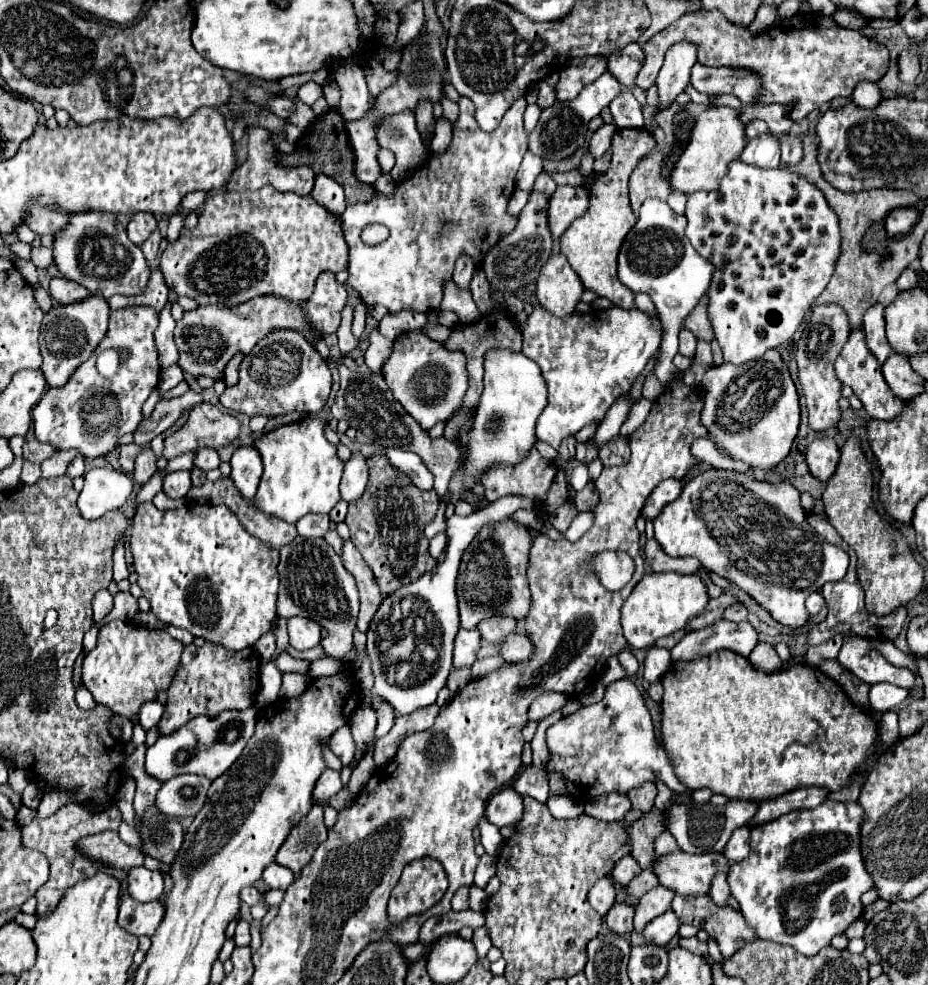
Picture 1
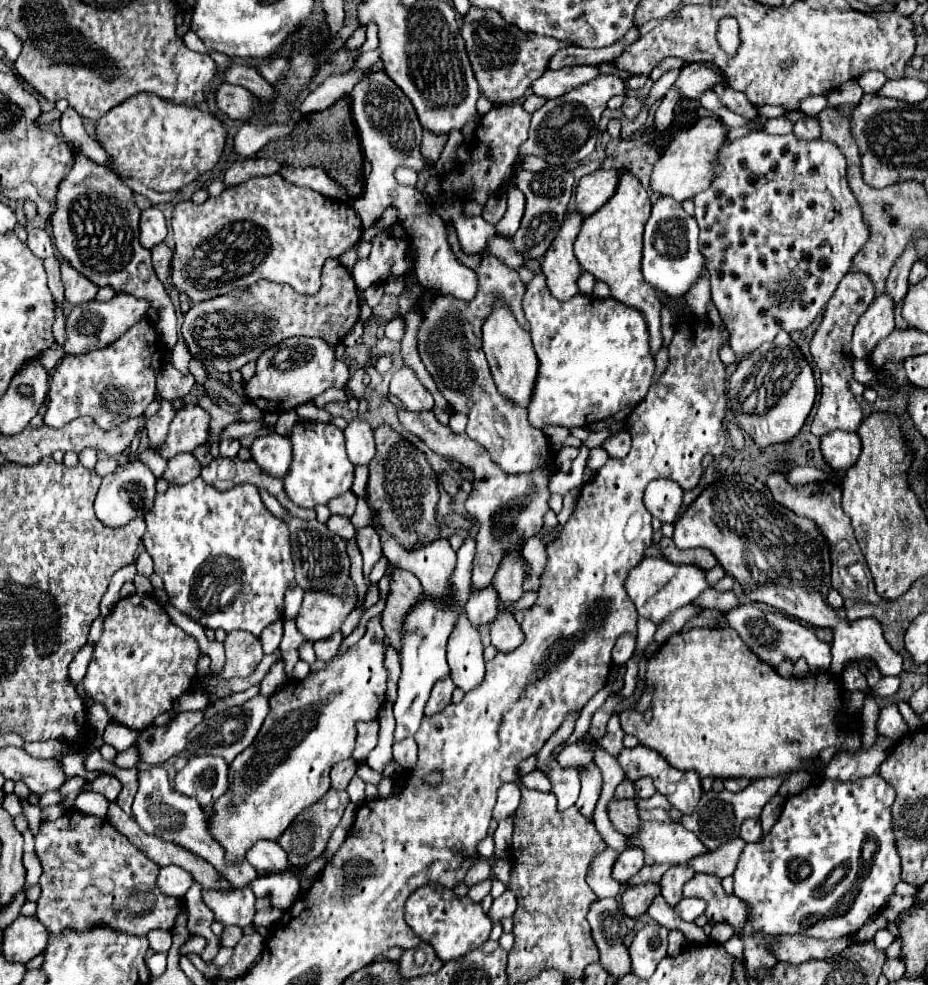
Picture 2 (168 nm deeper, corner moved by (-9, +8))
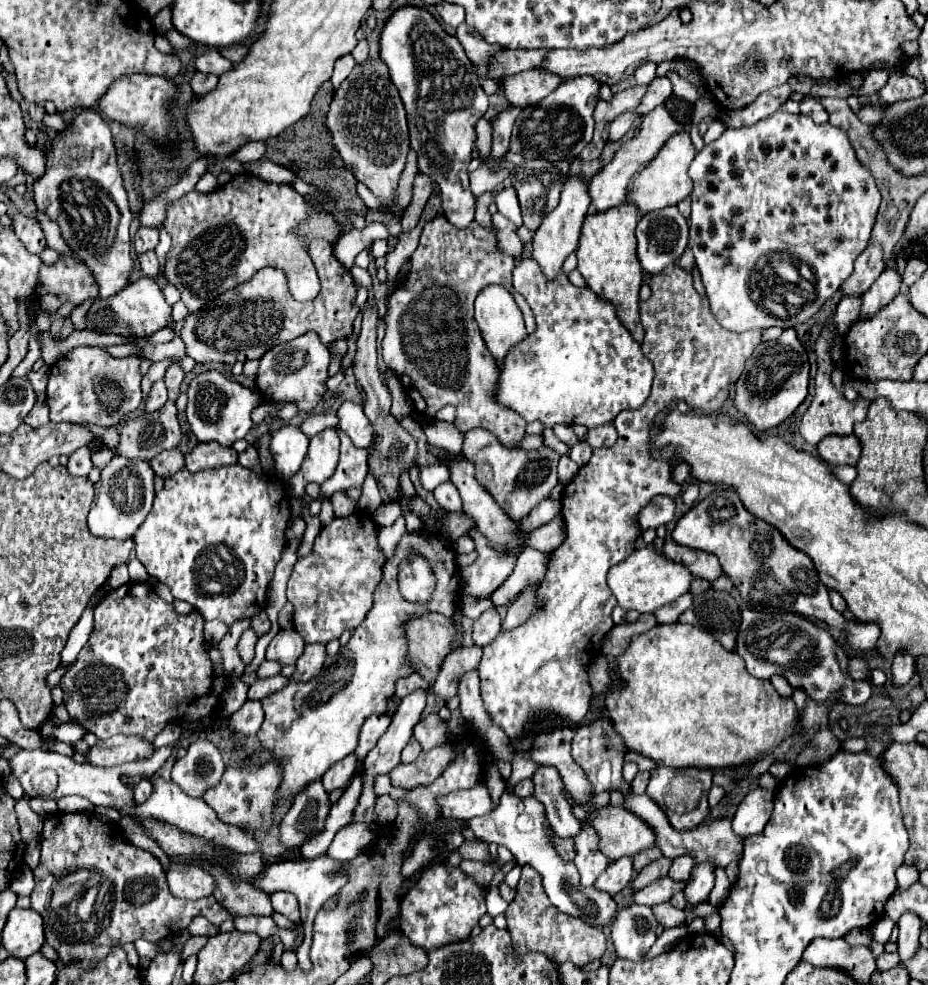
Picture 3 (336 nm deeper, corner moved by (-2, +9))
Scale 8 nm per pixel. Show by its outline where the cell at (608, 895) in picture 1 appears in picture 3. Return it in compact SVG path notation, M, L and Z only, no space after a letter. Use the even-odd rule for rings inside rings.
M583 822L581 832L575 836L575 846L577 846L577 856L575 856L575 866L581 874L581 884L583 886L593 886L597 876L607 868L609 858L601 852L597 844L597 832Z

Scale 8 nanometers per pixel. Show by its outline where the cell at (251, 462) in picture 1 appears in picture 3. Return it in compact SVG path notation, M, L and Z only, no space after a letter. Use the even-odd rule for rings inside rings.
M287 424L277 432L271 432L269 454L275 462L275 472L277 476L281 476L281 480L287 480L291 474L299 470L307 452L307 444L309 438L297 426Z

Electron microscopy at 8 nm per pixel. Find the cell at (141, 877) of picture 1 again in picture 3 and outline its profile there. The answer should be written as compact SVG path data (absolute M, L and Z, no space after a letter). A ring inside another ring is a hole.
M171 864L167 868L167 884L177 898L199 900L213 894L213 878L201 868L187 864Z

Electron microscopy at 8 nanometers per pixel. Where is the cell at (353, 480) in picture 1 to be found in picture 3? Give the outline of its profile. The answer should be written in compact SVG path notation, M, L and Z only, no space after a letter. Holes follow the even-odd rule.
M345 400L337 410L337 418L339 418L341 432L345 432L351 438L355 448L367 448L371 444L373 428L371 428L361 404Z

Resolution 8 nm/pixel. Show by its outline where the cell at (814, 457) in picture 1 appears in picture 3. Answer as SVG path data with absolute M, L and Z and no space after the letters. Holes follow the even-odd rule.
M853 434L827 436L825 440L821 440L821 444L817 444L817 452L821 460L831 466L839 466L839 464L855 466L861 456L861 444Z

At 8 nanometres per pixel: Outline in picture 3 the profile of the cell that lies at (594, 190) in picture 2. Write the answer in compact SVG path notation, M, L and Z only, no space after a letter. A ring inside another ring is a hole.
M657 106L655 110L651 110L649 114L643 116L639 134L627 142L623 148L619 148L613 156L613 160L609 164L605 164L597 174L593 174L587 182L587 192L591 196L591 206L599 212L599 210L609 210L617 204L621 204L621 200L625 200L625 192L627 192L627 184L633 178L633 174L639 170L641 164L647 164L653 160L653 156L659 152L659 148L665 144L665 140L669 136L673 136L675 132L679 132L683 126L677 124L669 112L663 106Z

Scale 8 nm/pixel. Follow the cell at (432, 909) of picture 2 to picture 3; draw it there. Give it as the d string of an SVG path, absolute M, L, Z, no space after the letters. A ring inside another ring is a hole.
M435 864L423 870L423 874L405 894L401 902L399 928L415 946L425 948L427 952L433 948L441 948L445 944L467 940L471 936L473 926L477 926L479 918L487 912L483 894L485 890L481 890L459 868Z

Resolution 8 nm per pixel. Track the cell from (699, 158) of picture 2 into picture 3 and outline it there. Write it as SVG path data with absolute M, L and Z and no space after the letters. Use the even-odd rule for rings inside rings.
M681 130L677 134L673 134L667 144L659 150L659 154L641 170L641 174L635 178L633 190L627 192L627 200L631 200L633 204L637 204L637 208L641 210L641 214L647 214L651 210L657 208L665 208L665 206L675 206L681 200L685 200L691 192L693 192L693 180L689 180L687 168L693 162L697 150L691 142L691 136L687 130Z

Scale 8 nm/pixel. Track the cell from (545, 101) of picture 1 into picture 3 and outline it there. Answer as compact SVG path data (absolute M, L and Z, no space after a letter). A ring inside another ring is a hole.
M509 106L501 112L495 128L493 128L493 150L491 156L503 156L509 150L509 136L511 136L511 128L517 120L517 116L521 114L521 108L517 106Z

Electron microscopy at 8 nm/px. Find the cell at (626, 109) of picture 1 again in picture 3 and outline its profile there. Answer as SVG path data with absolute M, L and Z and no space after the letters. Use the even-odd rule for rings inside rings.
M649 62L641 64L641 68L637 68L637 72L635 72L637 84L649 84L655 78L655 68L657 68L657 64L649 64Z

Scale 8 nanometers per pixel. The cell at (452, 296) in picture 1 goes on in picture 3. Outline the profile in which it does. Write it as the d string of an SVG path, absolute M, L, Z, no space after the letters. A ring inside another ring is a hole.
M369 58L367 62L357 64L345 82L335 90L327 114L327 128L331 130L333 144L353 176L365 182L381 204L393 206L399 176L405 168L405 158L411 146L405 108L395 84L389 78L389 70L381 60Z

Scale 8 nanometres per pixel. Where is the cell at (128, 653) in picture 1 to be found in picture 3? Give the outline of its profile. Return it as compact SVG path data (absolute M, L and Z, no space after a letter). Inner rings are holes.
M123 584L121 588L107 592L107 596L95 608L95 628L89 642L79 652L75 664L61 680L65 692L65 706L73 722L85 726L89 732L105 740L113 734L137 734L149 742L165 728L167 722L181 718L181 704L185 704L185 720L207 726L211 722L211 712L217 708L219 696L227 686L227 676L221 666L219 652L211 646L211 654L203 640L201 614L191 612L187 616L177 614L169 604L165 604L155 590L145 584Z

